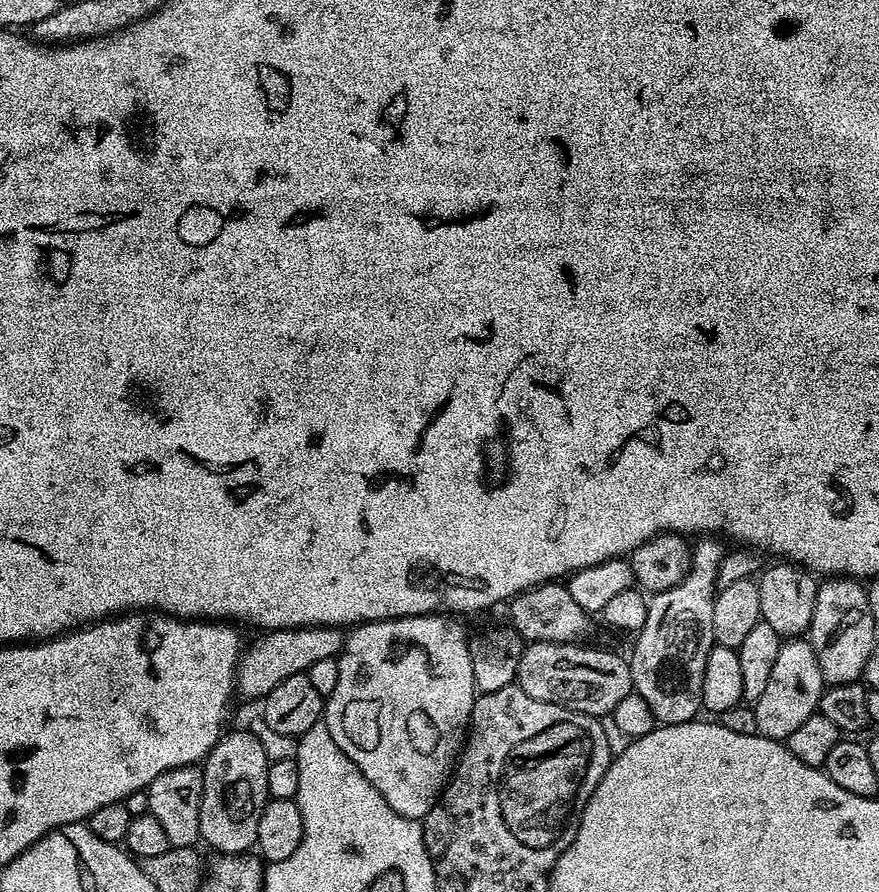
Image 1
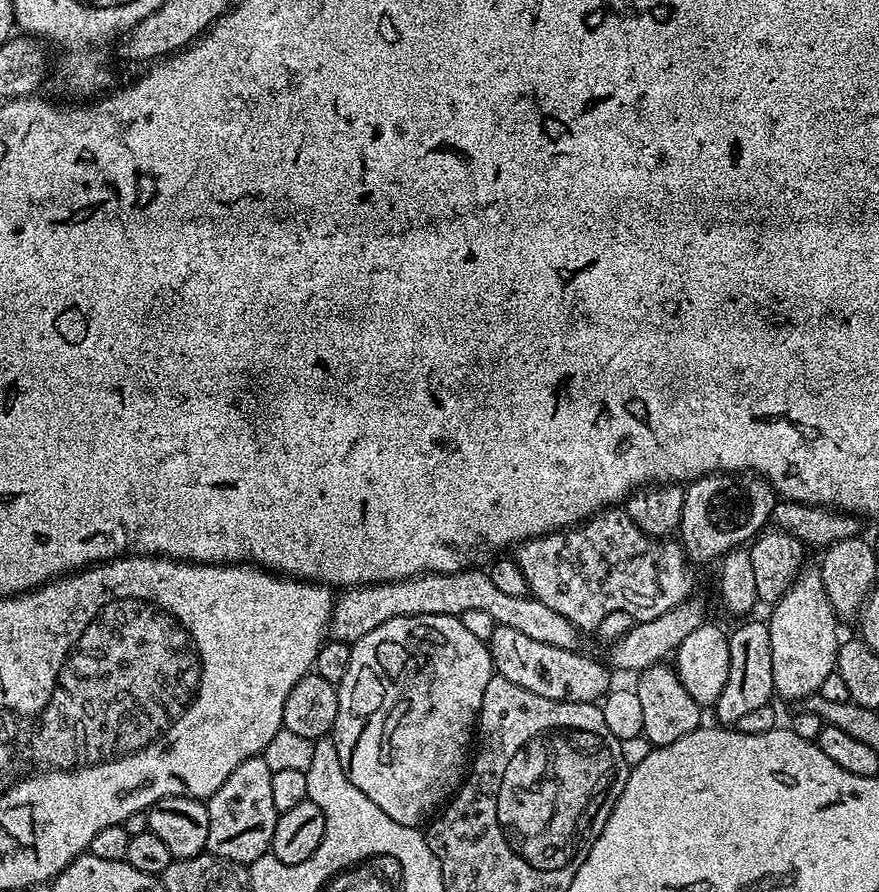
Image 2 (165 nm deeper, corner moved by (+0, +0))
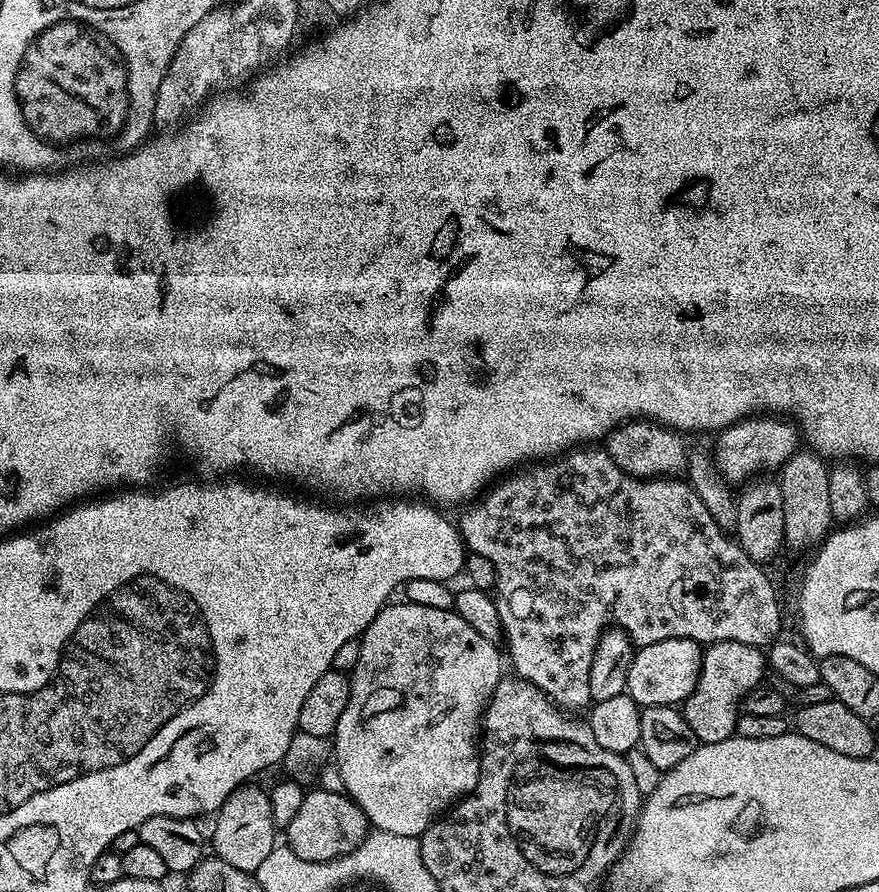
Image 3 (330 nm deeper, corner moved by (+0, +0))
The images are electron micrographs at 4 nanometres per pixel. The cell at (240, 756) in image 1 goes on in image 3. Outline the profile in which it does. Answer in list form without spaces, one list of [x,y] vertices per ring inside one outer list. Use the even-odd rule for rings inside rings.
[[[252,782],[242,785],[226,798],[226,802],[222,802],[220,811],[214,816],[216,825],[212,828],[212,836],[210,832],[211,851],[230,866],[249,873],[255,873],[256,868],[262,866],[264,859],[278,847],[278,829],[274,814],[270,814],[268,792],[254,785]]]

